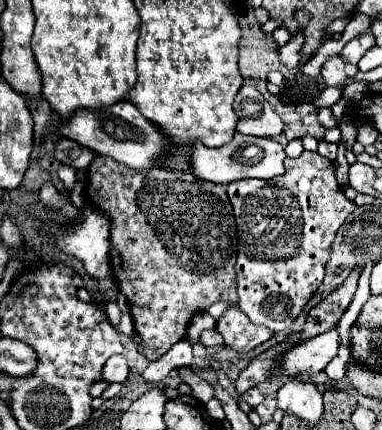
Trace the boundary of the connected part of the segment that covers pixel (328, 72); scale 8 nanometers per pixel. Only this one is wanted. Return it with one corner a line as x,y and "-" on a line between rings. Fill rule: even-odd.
337,53
337,55
331,55
331,57
325,61
323,69
321,69
321,77
325,79
325,83
327,83
329,87
343,83
345,79
353,77
355,73
357,73
357,65
351,65
351,63
347,63
347,61
343,61
343,57
341,57
339,53

